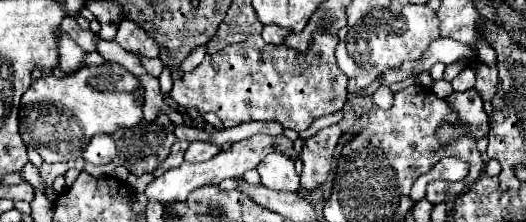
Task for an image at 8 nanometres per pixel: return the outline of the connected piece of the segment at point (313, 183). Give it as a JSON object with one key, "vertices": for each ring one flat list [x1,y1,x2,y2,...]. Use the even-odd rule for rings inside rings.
{"vertices":[[331,125,321,129,317,135,305,141,301,151,303,161,303,173,301,173,301,189,303,191,315,191,321,187,331,171,333,151,339,143,339,137,343,135,339,125]]}

